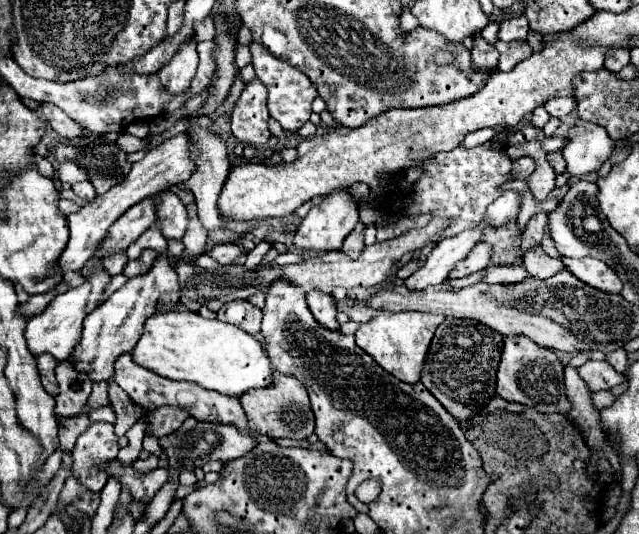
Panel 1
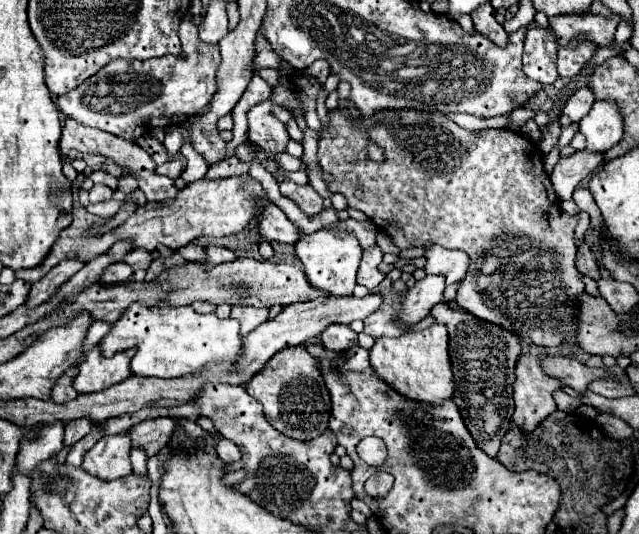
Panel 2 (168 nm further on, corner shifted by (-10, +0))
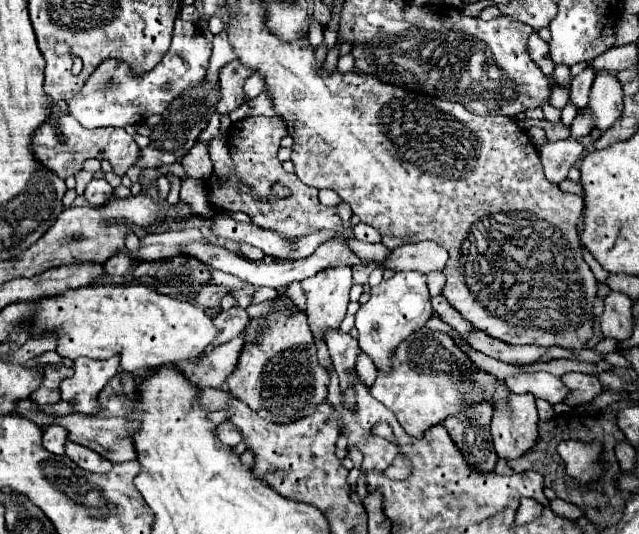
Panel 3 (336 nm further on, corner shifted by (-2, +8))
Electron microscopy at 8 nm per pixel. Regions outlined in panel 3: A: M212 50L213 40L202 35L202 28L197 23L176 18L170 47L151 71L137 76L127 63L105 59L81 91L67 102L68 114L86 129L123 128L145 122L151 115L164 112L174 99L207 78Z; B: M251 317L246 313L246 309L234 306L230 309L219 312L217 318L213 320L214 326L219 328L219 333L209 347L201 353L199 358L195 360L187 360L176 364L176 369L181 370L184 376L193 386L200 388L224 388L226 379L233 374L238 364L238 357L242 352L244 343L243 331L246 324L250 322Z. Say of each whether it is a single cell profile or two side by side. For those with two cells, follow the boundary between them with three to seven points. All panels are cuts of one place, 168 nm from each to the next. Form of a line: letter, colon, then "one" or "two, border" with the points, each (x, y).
A: one
B: two, border (242, 334), (231, 338), (227, 342), (218, 344), (201, 356)

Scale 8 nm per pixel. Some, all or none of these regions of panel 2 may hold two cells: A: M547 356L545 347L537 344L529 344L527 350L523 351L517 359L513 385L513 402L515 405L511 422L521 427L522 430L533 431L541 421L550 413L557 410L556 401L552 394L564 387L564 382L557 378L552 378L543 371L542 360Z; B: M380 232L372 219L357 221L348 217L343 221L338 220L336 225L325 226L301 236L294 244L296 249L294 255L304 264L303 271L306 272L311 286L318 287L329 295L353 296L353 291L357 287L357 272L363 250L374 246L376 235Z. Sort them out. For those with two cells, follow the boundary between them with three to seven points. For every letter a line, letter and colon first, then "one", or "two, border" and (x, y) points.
A: one
B: two, border (335, 225), (340, 229), (351, 231), (363, 249)

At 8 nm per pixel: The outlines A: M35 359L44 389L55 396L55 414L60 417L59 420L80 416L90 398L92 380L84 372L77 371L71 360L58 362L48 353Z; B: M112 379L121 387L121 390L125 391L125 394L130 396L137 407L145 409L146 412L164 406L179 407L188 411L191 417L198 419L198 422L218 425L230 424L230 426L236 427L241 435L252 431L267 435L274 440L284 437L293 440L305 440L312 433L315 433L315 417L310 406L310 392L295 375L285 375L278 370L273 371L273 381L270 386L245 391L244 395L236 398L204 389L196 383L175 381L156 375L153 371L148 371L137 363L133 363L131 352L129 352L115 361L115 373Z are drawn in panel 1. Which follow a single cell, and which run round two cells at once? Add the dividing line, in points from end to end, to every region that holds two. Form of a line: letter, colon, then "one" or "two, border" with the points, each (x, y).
A: two, border (58, 362), (54, 370), (58, 393), (54, 395)
B: two, border (240, 398), (239, 403), (245, 412), (247, 424), (251, 430)

